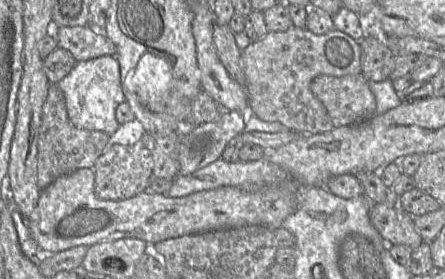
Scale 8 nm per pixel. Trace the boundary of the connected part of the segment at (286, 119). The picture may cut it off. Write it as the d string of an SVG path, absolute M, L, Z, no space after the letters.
M292 27L285 32L269 31L242 51L242 67L249 113L265 122L279 122L299 134L321 134L331 131L334 126L324 105L313 95L311 82L321 75L342 77L361 73L361 46L351 36L337 29L323 35L299 27Z

